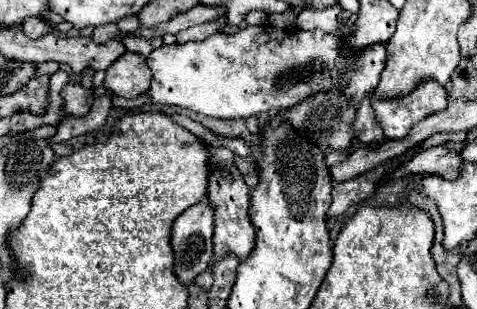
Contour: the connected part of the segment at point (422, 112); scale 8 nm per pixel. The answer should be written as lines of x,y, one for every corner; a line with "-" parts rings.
424,81
408,97
400,101
374,101
372,109
376,111
376,123
382,125
382,131
388,139
404,137
414,123
420,119
442,111
446,107
446,91
436,81

